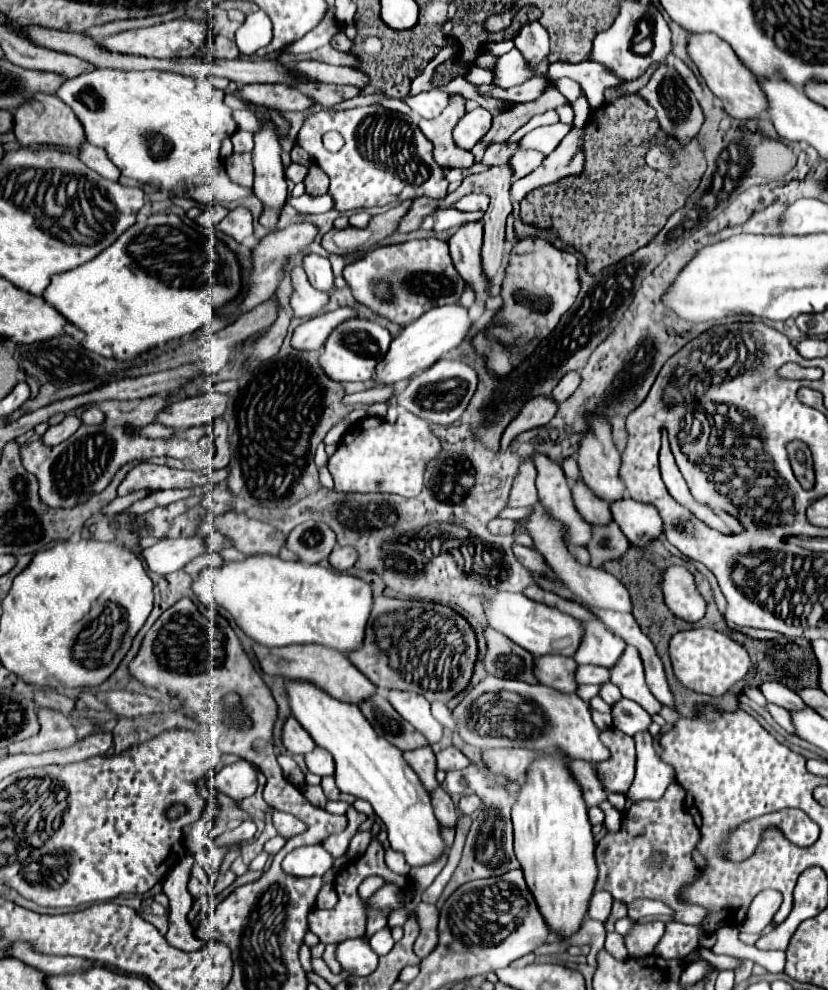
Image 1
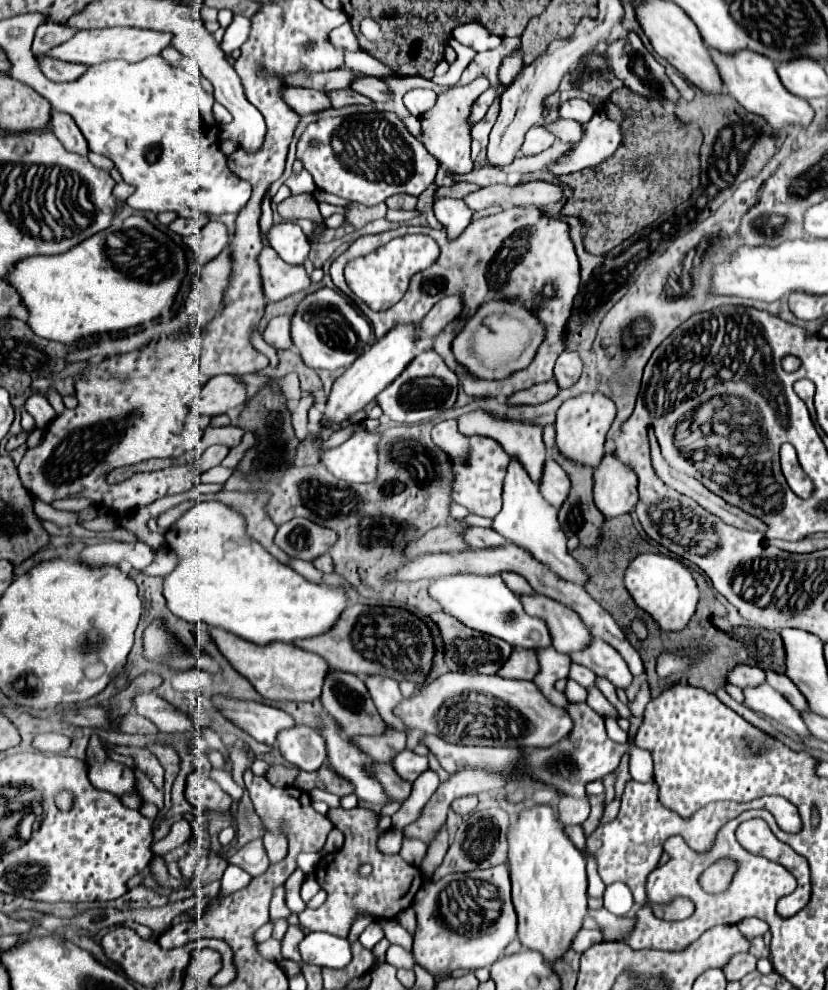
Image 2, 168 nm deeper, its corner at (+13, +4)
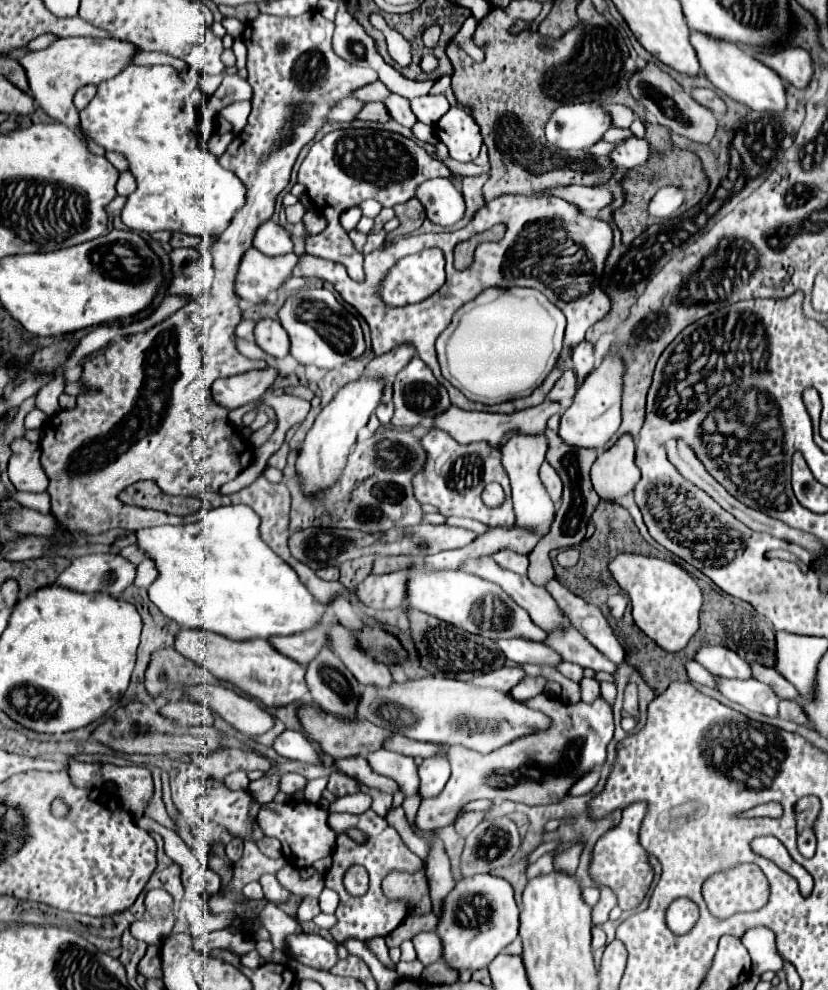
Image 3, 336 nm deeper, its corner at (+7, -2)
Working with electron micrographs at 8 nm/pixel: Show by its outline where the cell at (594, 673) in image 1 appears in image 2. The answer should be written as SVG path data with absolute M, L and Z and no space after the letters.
M553 647L547 649L535 649L537 657L539 657L539 673L537 677L533 677L533 683L537 683L537 689L554 704L559 707L565 707L570 702L564 693L559 692L553 687L557 679L567 677L569 673L569 665L571 659L559 651L555 651Z

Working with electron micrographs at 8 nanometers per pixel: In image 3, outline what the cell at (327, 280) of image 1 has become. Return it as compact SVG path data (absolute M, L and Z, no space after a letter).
M265 221L255 233L255 247L265 255L287 255L293 251L291 233L273 221Z

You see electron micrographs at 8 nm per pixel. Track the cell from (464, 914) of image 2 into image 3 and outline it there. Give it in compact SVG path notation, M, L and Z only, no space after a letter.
M471 875L455 883L453 891L443 899L441 915L437 921L437 935L443 945L443 961L451 969L485 969L489 963L515 941L519 929L519 909L513 899L509 881L495 875Z

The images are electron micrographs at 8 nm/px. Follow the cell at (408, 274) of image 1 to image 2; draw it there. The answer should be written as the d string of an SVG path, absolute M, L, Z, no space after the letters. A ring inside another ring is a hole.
M511 207L501 213L471 221L469 227L455 239L449 239L445 231L435 231L429 227L407 227L407 225L401 225L393 231L377 233L377 235L363 235L343 255L339 255L331 263L329 275L335 287L343 291L345 295L349 295L363 309L363 313L371 321L371 327L377 339L385 337L387 331L391 331L399 323L421 321L423 315L429 313L429 309L447 295L463 297L465 317L473 315L473 311L489 299L519 297L545 323L545 327L549 327L549 335L545 337L545 343L541 345L541 351L537 353L537 359L525 371L517 371L517 375L503 379L503 381L479 381L479 379L473 379L465 371L465 367L459 367L459 363L455 363L453 359L451 341L453 341L453 335L457 333L455 329L443 329L433 341L433 349L443 357L445 365L459 377L461 387L471 397L499 397L499 395L511 397L513 393L521 389L529 389L537 383L549 381L553 377L553 367L555 367L557 357L565 351L567 323L573 311L575 295L579 293L579 259L575 253L575 245L569 237L569 225L565 221L547 217L541 209L527 209L527 207ZM407 233L431 235L439 243L441 255L435 261L433 269L425 269L411 279L407 295L395 307L375 313L361 299L357 299L353 291L347 287L343 279L343 267L351 257L371 253L379 249L381 245L385 245L387 241L407 235Z

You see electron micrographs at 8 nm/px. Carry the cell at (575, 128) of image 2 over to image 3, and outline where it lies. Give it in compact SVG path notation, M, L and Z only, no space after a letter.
M611 127L611 129L607 129L607 133L603 135L603 139L615 145L615 143L619 143L619 141L627 139L629 135L631 135L631 131L623 131L623 129L617 129L617 127Z

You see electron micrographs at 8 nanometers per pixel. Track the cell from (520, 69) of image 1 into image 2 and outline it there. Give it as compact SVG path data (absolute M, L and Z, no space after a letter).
M485 77L475 79L471 85L465 87L451 87L445 93L437 97L437 103L431 111L421 115L421 129L423 129L423 145L425 149L447 169L453 173L469 173L473 169L473 161L469 157L471 153L471 127L469 127L469 115L471 107L477 101L477 97L489 89L489 81Z

